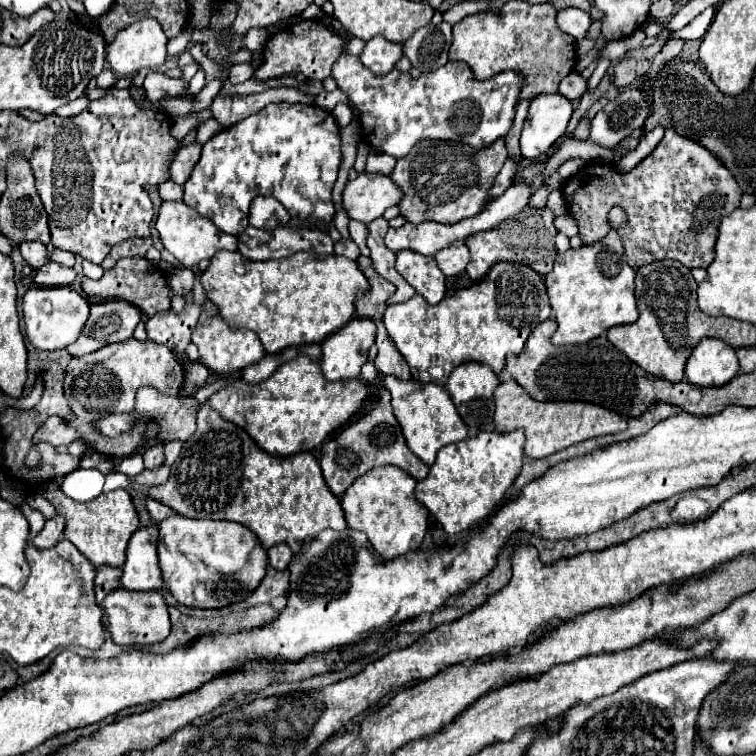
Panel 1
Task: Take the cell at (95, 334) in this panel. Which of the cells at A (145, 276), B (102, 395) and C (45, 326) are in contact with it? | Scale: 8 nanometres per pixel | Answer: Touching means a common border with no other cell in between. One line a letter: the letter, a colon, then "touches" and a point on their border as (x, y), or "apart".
A: touches (125, 301)
B: touches (102, 346)
C: touches (82, 329)

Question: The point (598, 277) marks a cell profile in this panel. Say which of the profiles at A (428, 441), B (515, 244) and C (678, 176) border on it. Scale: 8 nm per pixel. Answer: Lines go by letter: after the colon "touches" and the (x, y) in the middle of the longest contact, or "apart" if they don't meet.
A: apart
B: touches (552, 267)
C: touches (624, 253)

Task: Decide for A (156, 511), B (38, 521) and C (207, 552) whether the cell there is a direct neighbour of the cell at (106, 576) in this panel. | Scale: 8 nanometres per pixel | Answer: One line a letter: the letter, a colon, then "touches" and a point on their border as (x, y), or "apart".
A: apart
B: apart
C: apart

